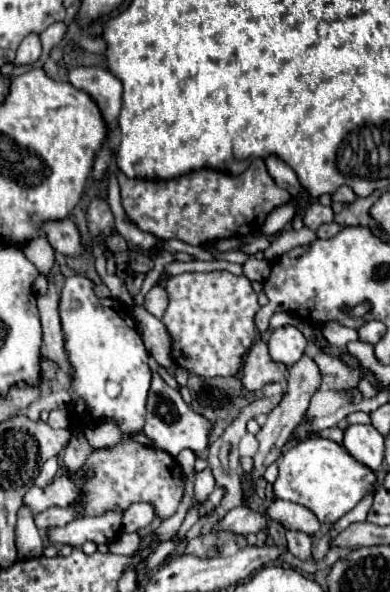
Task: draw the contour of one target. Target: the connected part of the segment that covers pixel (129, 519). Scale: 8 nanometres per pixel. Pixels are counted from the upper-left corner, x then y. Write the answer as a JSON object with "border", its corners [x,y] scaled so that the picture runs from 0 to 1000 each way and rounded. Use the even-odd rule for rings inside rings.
{"border":[[[344,850],[338,856],[328,856],[318,863],[313,897],[338,900],[354,894],[369,894],[395,880],[395,873],[400,873],[400,867],[395,867],[395,856],[385,850]]]}

